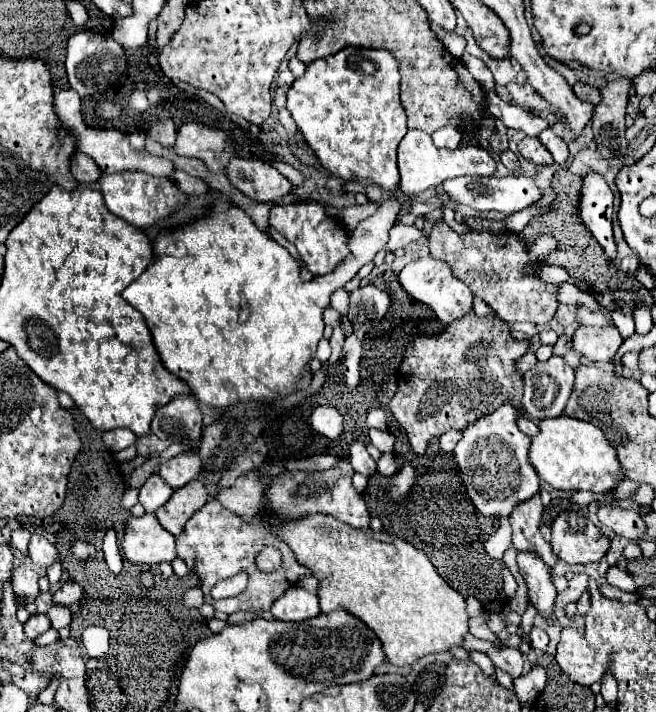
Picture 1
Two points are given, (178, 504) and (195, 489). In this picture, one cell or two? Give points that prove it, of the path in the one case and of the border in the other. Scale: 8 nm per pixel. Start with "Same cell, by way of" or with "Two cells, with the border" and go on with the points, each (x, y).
Same cell, by way of (188, 500)

